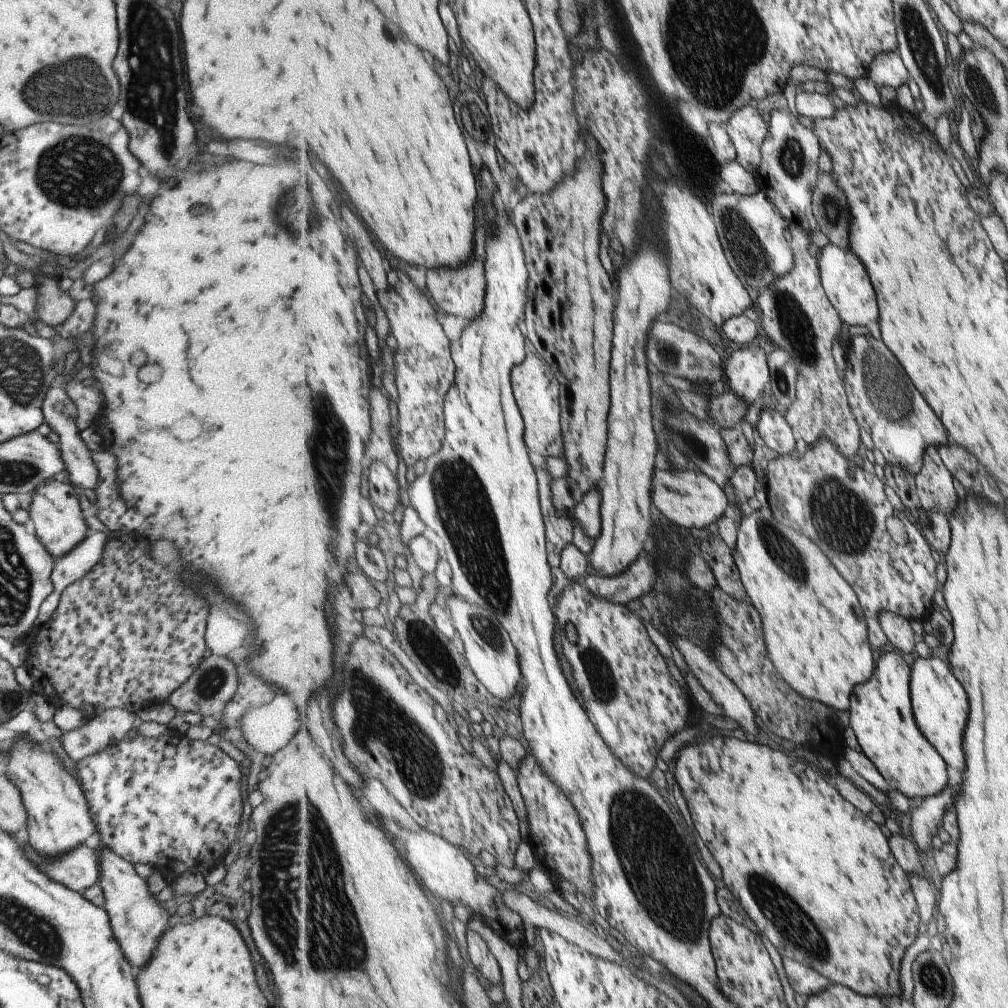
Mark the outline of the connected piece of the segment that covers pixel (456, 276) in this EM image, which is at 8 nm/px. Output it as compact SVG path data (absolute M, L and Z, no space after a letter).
M480 241L473 257L464 267L452 269L451 267L437 267L429 270L429 290L432 299L448 314L461 316L467 320L479 319L484 313L488 280L486 277L485 244Z

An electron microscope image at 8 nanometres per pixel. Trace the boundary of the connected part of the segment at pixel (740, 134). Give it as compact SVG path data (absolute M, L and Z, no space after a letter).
M756 103L739 109L728 126L729 136L738 150L737 160L755 176L762 164L762 144L770 133L770 125Z

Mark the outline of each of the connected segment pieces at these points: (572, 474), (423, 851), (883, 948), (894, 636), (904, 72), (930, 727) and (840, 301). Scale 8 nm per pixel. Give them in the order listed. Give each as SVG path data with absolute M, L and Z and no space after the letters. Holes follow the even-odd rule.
M585 131L582 138L580 139L583 144L581 144L581 152L585 152L585 158L583 158L583 170L579 170L579 174L575 174L575 178L567 177L558 188L550 195L529 193L523 197L513 208L512 208L512 223L517 228L517 234L521 238L521 245L524 246L526 251L526 262L528 266L533 266L533 256L535 256L535 248L533 242L535 242L535 232L537 234L545 234L549 238L549 252L539 252L541 256L545 256L547 260L547 266L549 266L549 274L547 274L547 282L549 284L539 284L537 280L531 278L531 286L529 286L529 308L527 310L526 322L525 322L525 335L537 349L538 354L541 355L551 366L553 372L561 372L561 376L565 376L565 380L569 382L569 390L561 393L561 399L564 403L564 408L562 410L562 427L564 428L564 443L566 444L566 456L565 459L568 468L569 475L565 480L565 486L573 484L571 492L575 492L575 488L579 490L579 498L581 498L581 492L589 492L593 490L595 486L601 484L603 480L603 466L605 466L605 452L607 452L607 436L609 436L609 424L607 424L607 418L609 418L609 410L611 410L611 378L609 378L609 372L611 372L611 350L613 350L613 314L615 314L615 296L617 296L617 290L613 286L613 280L611 276L607 274L607 270L603 268L603 262L599 258L599 250L601 250L601 216L605 212L605 194L603 194L603 182L601 182L601 172L603 172L603 164L599 160L599 144L595 142L595 138L589 136L589 132Z
M381 817L383 828L395 835L398 847L403 851L406 861L416 872L417 878L422 882L425 890L431 892L437 900L449 900L449 902L460 902L471 907L475 914L481 915L485 922L488 922L495 931L503 935L511 944L516 947L527 946L525 928L522 916L511 911L504 903L503 894L495 890L487 880L479 876L471 860L461 852L459 847L453 846L451 842L438 838L435 834L427 832L423 826L419 831L408 831L393 819Z
M715 736L711 740L687 746L681 750L681 754L677 758L675 774L677 774L679 786L685 792L685 798L689 802L689 808L691 808L691 814L693 814L693 820L697 824L701 838L707 842L707 846L713 844L713 846L709 846L709 850L721 864L729 890L737 896L737 900L743 904L747 914L755 920L759 930L769 936L768 940L782 957L813 966L817 972L821 972L835 984L851 987L862 995L901 996L901 980L899 980L901 978L901 960L905 956L905 950L915 944L919 930L921 930L922 918L914 887L910 883L909 873L903 870L895 858L890 847L890 840L883 834L879 823L876 823L870 815L866 815L858 807L853 806L835 786L831 786L831 782L821 772L817 772L817 769L812 768L807 762L793 760L787 754L783 754L781 750L773 750L767 745L761 746L752 740L743 742L737 738L729 738L729 736ZM709 780L713 780L711 812L709 812Z
M883 612L879 615L883 632L889 642L901 652L913 652L919 637L913 632L910 619L898 613Z
M898 51L881 53L870 66L868 76L875 82L877 88L880 86L892 86L896 90L906 84L910 72Z
M918 657L913 664L911 679L915 720L927 740L942 754L951 768L963 772L963 728L967 722L967 698L963 684L955 678L949 664L937 657Z
M831 242L819 251L818 255L818 265L824 289L842 320L851 326L867 326L867 324L879 320L877 294L875 294L871 278L869 278L865 266L861 264L858 255L851 249L845 250Z

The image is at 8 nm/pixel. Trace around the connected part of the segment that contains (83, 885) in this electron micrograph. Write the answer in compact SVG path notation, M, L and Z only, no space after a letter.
M29 842L20 844L34 867L53 882L76 893L82 893L95 884L98 877L96 848L92 842L74 846L52 857L44 857L35 852Z

